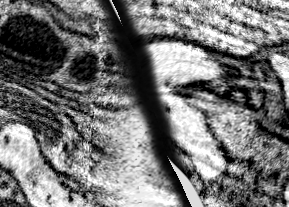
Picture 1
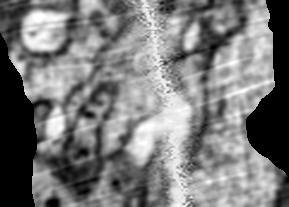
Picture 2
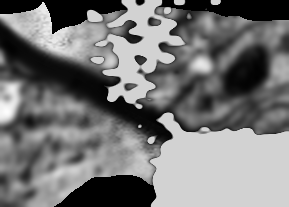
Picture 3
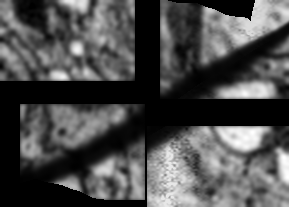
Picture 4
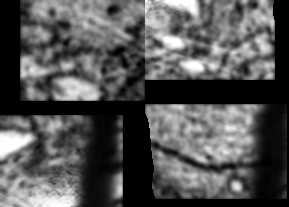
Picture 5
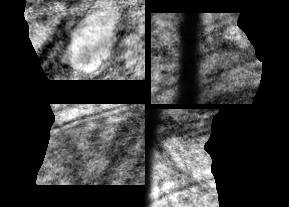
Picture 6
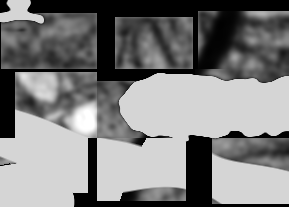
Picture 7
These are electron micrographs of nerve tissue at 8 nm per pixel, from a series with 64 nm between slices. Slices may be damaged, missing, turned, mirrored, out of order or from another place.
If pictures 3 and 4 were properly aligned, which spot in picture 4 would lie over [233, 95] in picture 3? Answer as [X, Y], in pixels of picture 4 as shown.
[41, 35]

